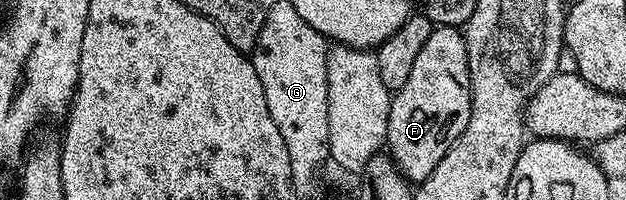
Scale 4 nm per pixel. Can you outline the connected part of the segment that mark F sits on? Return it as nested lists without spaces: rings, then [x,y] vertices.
[[[434,25],[431,36],[427,36],[427,44],[423,44],[423,52],[419,52],[411,68],[407,84],[395,91],[389,103],[385,137],[387,153],[404,178],[408,178],[410,183],[420,184],[435,172],[435,164],[447,156],[447,148],[459,140],[463,128],[467,128],[467,120],[471,120],[471,80],[464,33],[456,26]]]

